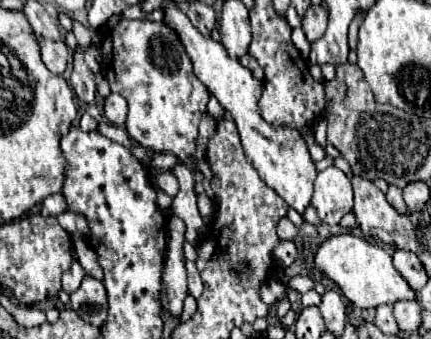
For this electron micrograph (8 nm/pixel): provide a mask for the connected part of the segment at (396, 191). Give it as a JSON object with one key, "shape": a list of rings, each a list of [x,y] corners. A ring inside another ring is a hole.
{"shape":[[[391,184],[389,190],[387,190],[387,200],[389,200],[389,204],[391,204],[395,210],[399,210],[401,214],[407,212],[407,206],[405,206],[403,196],[401,196],[401,188],[397,188],[397,186]]]}

